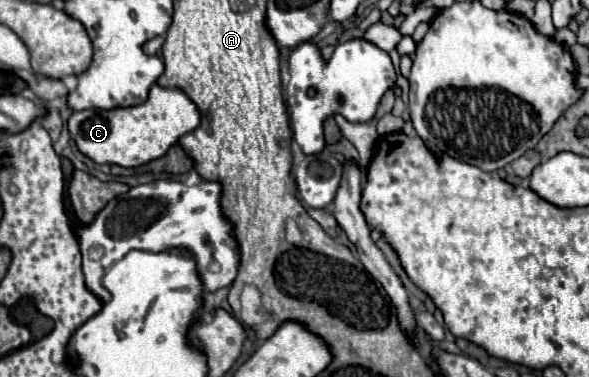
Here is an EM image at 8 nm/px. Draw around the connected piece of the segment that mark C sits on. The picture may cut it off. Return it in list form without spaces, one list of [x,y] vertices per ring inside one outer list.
[[[153,86],[149,98],[131,108],[117,110],[81,110],[67,120],[71,138],[81,154],[97,164],[117,164],[123,168],[137,168],[155,158],[161,158],[177,140],[199,126],[199,110],[181,90]]]

